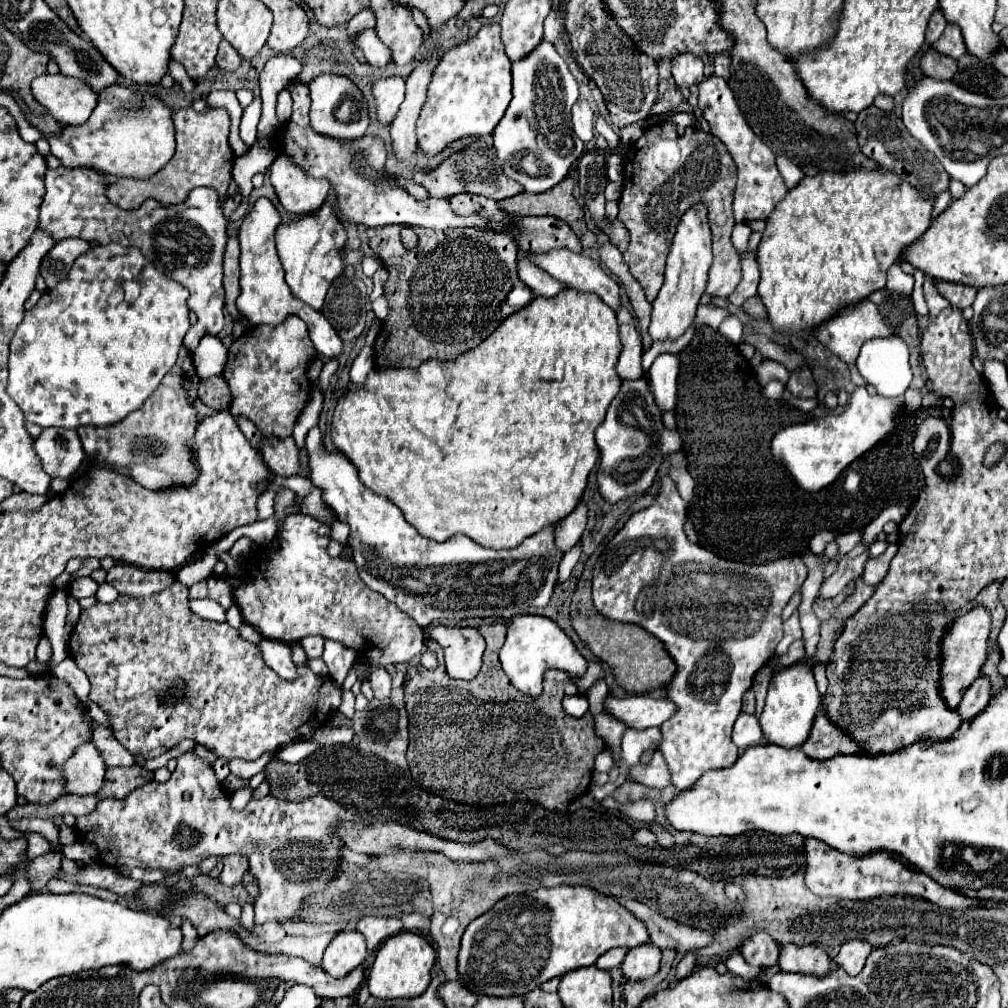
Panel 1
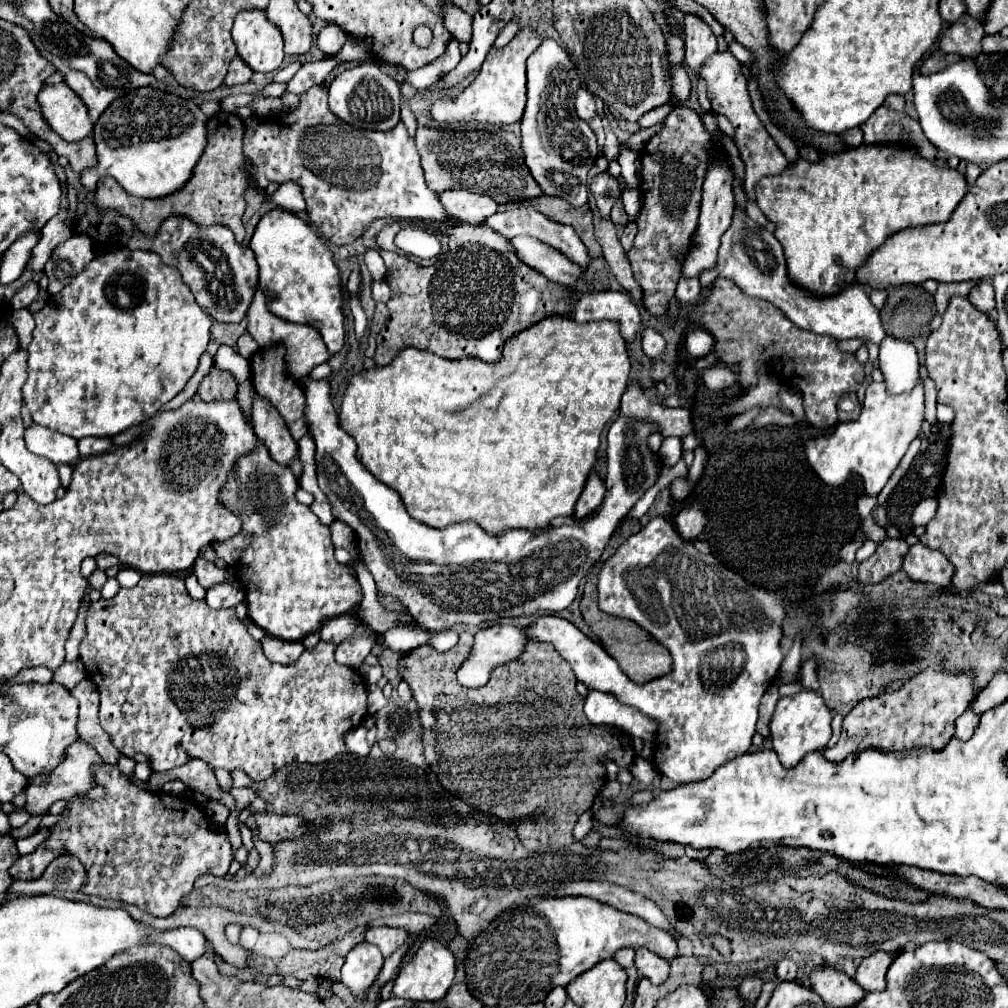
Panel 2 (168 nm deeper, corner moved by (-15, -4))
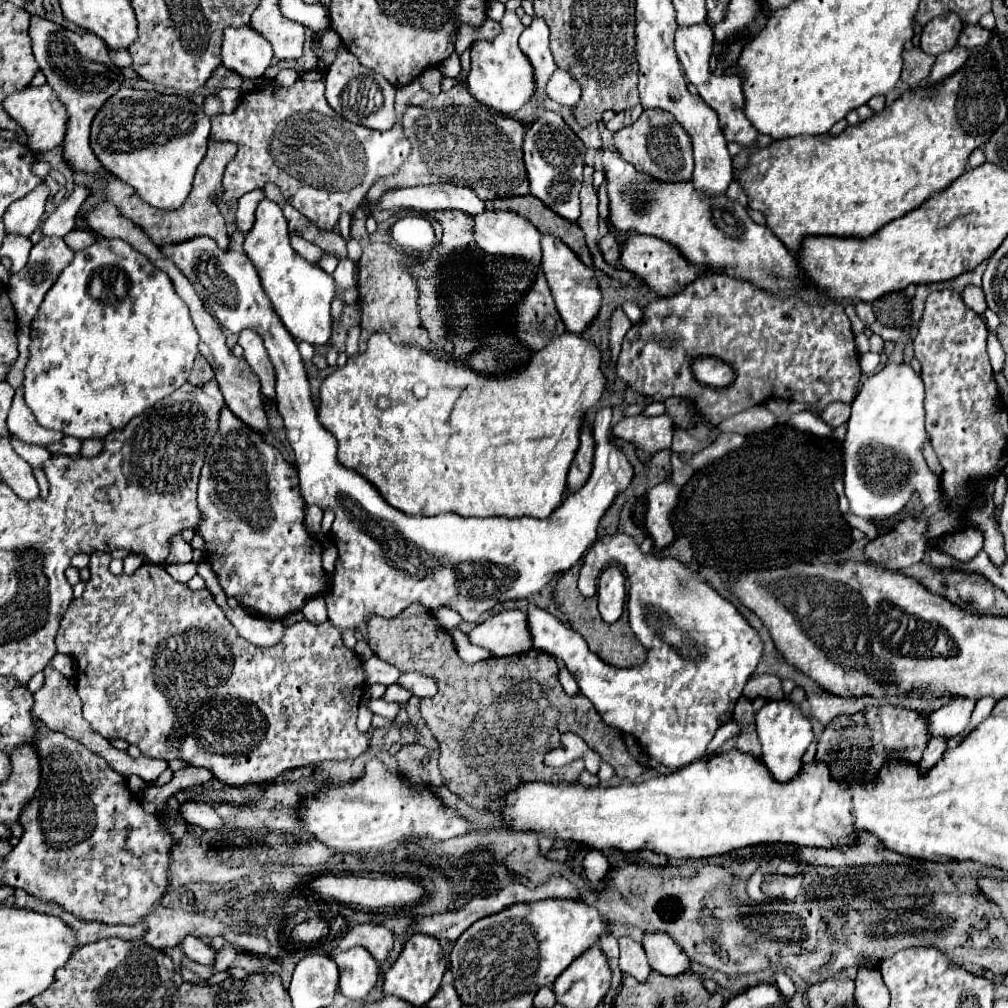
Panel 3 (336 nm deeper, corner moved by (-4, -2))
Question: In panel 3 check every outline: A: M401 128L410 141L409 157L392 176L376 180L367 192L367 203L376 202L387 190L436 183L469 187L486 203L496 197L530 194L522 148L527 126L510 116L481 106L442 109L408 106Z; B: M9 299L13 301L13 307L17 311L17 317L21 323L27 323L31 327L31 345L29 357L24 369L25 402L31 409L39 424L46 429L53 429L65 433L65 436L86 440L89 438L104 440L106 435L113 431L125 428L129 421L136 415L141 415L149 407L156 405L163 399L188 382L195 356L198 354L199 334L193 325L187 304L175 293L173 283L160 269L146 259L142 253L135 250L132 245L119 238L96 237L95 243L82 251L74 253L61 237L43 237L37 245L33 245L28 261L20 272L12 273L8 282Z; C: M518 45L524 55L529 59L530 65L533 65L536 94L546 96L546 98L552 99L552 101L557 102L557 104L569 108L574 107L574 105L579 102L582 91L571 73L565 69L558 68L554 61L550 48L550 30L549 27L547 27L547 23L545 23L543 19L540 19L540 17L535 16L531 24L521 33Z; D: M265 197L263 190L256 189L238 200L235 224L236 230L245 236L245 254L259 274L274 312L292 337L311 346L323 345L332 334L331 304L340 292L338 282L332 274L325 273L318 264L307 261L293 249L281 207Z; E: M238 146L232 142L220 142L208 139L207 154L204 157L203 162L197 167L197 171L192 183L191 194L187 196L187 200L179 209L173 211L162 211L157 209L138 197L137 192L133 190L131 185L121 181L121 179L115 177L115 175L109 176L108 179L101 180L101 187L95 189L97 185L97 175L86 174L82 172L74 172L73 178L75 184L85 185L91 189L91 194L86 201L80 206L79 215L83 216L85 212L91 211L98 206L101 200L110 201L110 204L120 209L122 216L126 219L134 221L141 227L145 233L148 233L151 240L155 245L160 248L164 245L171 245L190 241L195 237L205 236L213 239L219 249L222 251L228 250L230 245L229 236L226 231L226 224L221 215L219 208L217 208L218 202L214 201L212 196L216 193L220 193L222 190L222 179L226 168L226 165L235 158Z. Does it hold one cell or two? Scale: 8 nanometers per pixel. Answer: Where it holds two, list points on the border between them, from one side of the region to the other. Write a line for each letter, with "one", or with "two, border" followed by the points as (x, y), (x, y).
A: one
B: two, border (74, 253), (73, 258), (60, 271), (42, 298), (31, 325)
C: two, border (558, 68), (546, 82), (544, 87), (546, 95)
D: two, border (265, 199), (254, 210), (254, 220), (246, 236)
E: one

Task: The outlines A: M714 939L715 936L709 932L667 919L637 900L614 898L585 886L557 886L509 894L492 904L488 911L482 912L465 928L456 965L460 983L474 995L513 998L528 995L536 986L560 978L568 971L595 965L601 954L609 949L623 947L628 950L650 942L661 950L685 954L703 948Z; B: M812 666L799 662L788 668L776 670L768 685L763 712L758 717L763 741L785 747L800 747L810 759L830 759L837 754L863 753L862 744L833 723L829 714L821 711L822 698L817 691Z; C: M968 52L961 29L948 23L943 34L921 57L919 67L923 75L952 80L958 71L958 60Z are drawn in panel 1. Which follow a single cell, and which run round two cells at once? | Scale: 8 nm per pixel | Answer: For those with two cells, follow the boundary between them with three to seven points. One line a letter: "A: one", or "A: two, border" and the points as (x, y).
A: two, border (617, 898), (630, 913), (634, 914), (646, 926), (650, 941)
B: two, border (820, 710), (813, 719), (808, 737), (801, 745)
C: two, border (932, 45), (942, 54), (957, 60)

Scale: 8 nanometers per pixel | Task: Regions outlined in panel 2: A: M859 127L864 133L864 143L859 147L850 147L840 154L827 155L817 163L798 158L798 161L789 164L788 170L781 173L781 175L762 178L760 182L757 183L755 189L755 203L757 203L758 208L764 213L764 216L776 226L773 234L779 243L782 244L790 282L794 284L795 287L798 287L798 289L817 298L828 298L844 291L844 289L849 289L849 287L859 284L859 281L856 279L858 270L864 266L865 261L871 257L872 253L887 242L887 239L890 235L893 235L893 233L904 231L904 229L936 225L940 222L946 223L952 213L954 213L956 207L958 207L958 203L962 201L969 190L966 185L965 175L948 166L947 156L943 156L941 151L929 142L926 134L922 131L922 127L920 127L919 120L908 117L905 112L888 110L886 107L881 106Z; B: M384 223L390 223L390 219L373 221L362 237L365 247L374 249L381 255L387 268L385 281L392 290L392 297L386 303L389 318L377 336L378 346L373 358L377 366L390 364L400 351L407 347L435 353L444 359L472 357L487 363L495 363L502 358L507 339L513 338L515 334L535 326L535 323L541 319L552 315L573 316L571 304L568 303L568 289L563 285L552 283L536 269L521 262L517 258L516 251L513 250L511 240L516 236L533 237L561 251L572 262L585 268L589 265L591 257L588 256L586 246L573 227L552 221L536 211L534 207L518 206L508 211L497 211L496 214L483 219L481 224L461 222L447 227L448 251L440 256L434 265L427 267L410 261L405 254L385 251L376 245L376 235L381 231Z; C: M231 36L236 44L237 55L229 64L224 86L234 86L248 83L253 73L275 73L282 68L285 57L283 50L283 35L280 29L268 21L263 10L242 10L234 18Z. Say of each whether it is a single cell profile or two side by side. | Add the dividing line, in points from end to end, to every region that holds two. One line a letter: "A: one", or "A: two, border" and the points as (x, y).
A: two, border (863, 144), (906, 147), (937, 166), (947, 166)
B: two, border (481, 224), (490, 226), (501, 236), (510, 240)
C: two, border (237, 53), (246, 63), (254, 72)

